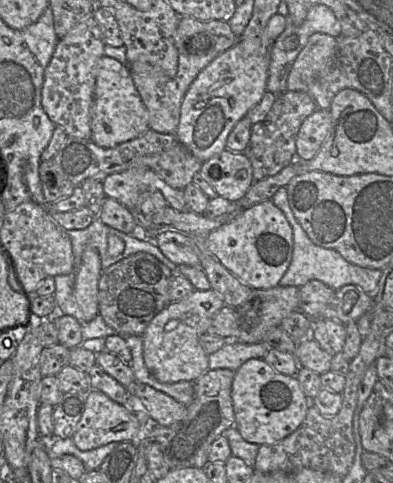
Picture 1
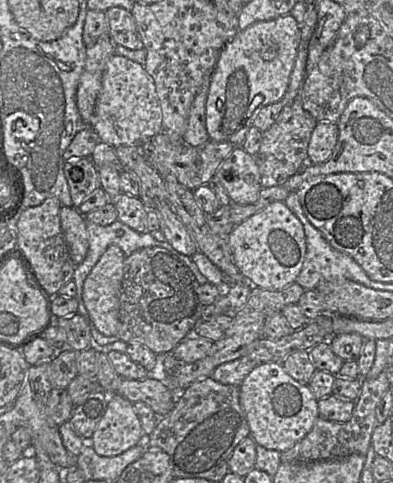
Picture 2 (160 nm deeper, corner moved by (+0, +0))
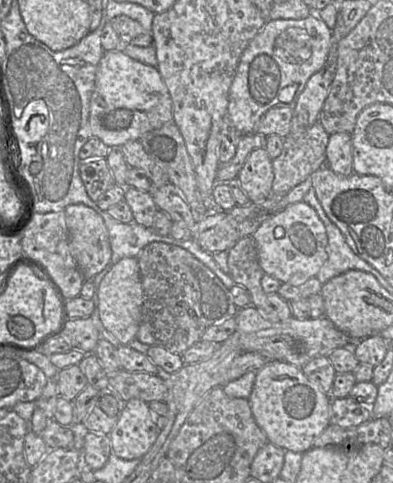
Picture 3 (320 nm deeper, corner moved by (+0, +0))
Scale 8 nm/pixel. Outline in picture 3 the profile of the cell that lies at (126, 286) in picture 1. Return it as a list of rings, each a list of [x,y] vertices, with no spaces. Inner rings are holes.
[[[163,242],[146,245],[137,257],[143,288],[136,339],[181,355],[212,325],[235,318],[239,308],[222,281],[187,250]]]

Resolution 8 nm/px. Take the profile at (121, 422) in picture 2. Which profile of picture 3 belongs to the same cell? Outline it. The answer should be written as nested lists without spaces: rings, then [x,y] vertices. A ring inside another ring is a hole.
[[[130,399],[109,433],[112,453],[124,460],[141,459],[155,443],[160,431],[148,403]]]

